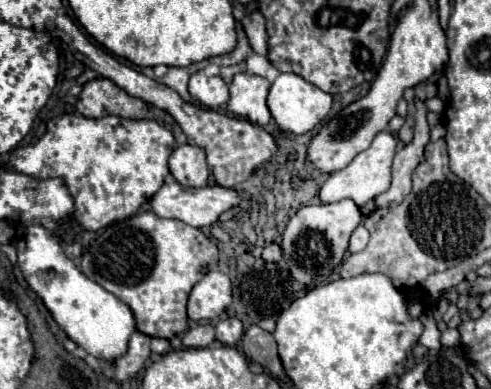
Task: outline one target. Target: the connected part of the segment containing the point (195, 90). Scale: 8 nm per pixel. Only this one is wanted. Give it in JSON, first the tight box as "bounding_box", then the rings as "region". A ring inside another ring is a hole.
{"bounding_box":[190,70,228,108],"region":[[[198,70],[190,76],[190,94],[206,108],[218,108],[228,102],[228,84],[220,76],[206,76],[204,70]]]}

